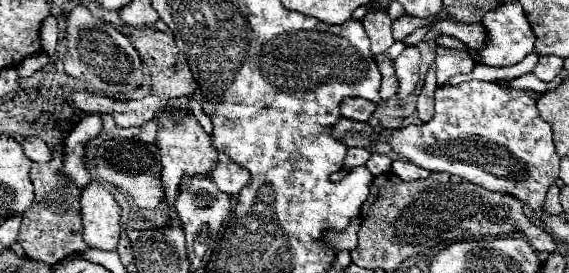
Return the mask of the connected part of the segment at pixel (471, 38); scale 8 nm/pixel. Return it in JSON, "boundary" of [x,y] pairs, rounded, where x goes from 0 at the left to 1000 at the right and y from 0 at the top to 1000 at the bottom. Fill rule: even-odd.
{"boundary":[[[798,73],[763,81],[756,95],[756,110],[749,117],[745,147],[766,147],[777,125],[798,132],[808,154],[815,154],[822,176],[833,176],[833,183],[844,183],[851,147],[854,147],[854,117],[851,117],[847,88],[808,88],[808,81],[798,81]]]}

